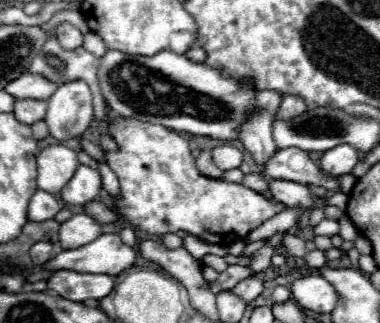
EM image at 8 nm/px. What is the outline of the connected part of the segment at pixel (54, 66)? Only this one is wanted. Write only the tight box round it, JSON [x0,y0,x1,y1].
[30,37,108,121]

